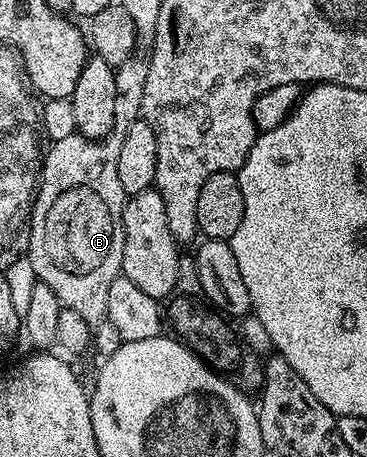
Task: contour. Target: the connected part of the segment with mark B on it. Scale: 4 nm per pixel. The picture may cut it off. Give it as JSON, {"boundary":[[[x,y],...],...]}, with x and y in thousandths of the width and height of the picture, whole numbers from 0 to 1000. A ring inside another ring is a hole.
{"boundary":[[[381,120],[349,125],[332,142],[316,144],[313,151],[313,269],[289,300],[272,309],[253,309],[243,300],[223,300],[218,291],[204,289],[183,295],[183,304],[161,304],[142,311],[131,322],[134,337],[125,333],[117,344],[117,359],[109,363],[106,411],[98,416],[98,438],[90,442],[87,473],[82,481],[82,523],[74,530],[74,560],[84,584],[95,584],[95,602],[104,617],[139,637],[166,656],[169,670],[221,691],[248,716],[262,716],[292,698],[292,646],[302,639],[302,619],[313,619],[319,606],[332,604],[330,578],[335,575],[335,462],[346,425],[335,418],[335,400],[324,400],[324,322],[335,322],[335,295],[357,269],[384,256],[384,228],[390,225],[390,182],[401,173],[406,153],[406,133],[384,127]]]}

